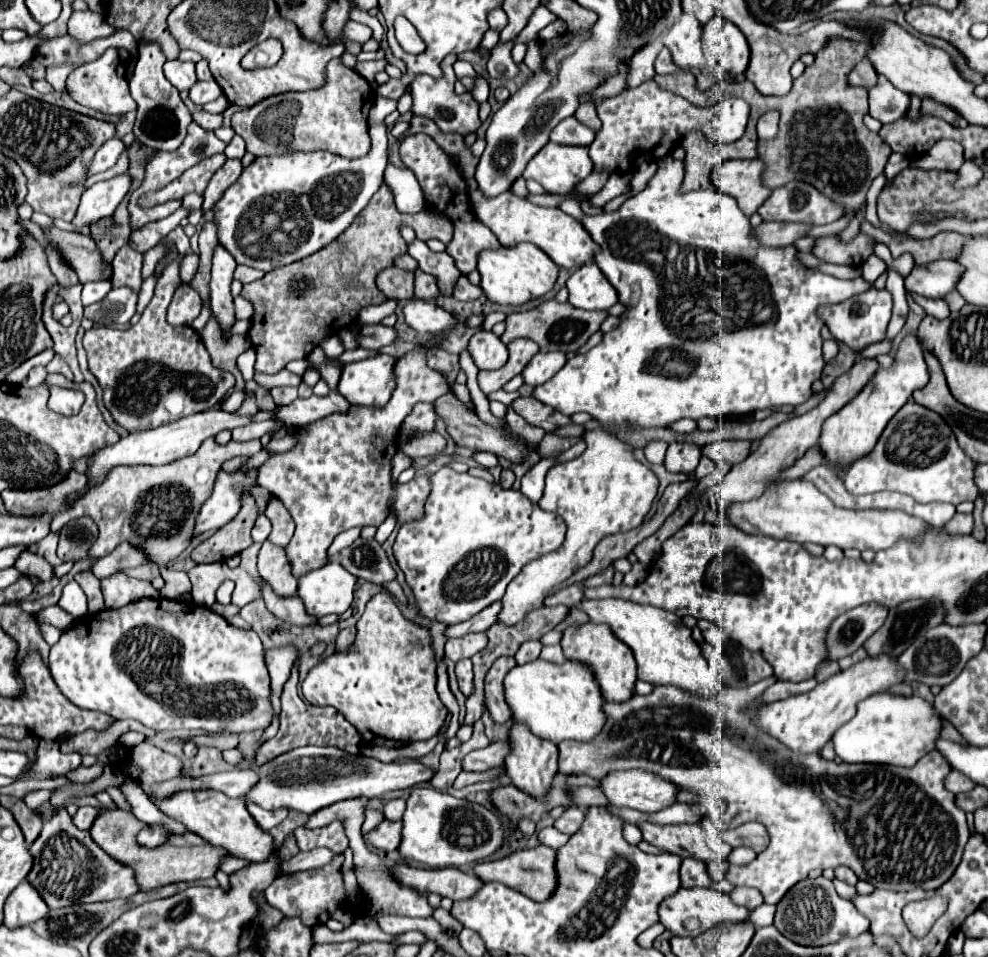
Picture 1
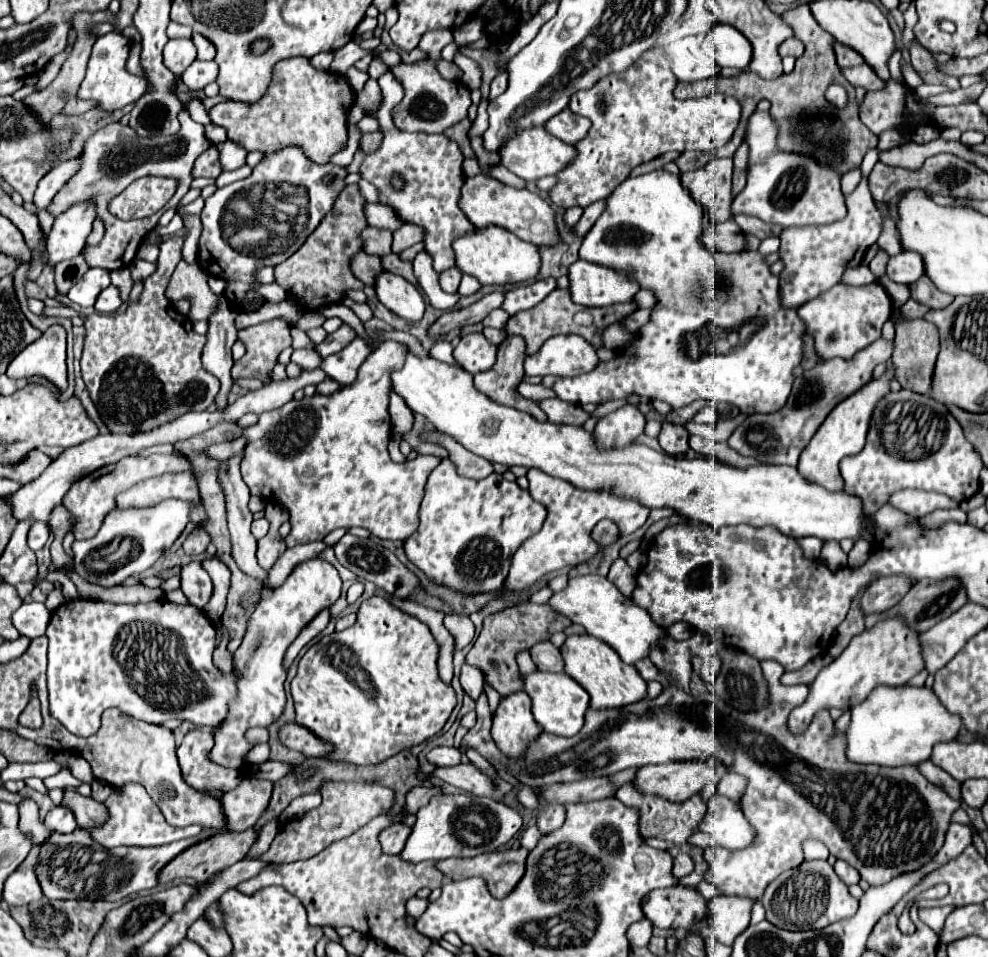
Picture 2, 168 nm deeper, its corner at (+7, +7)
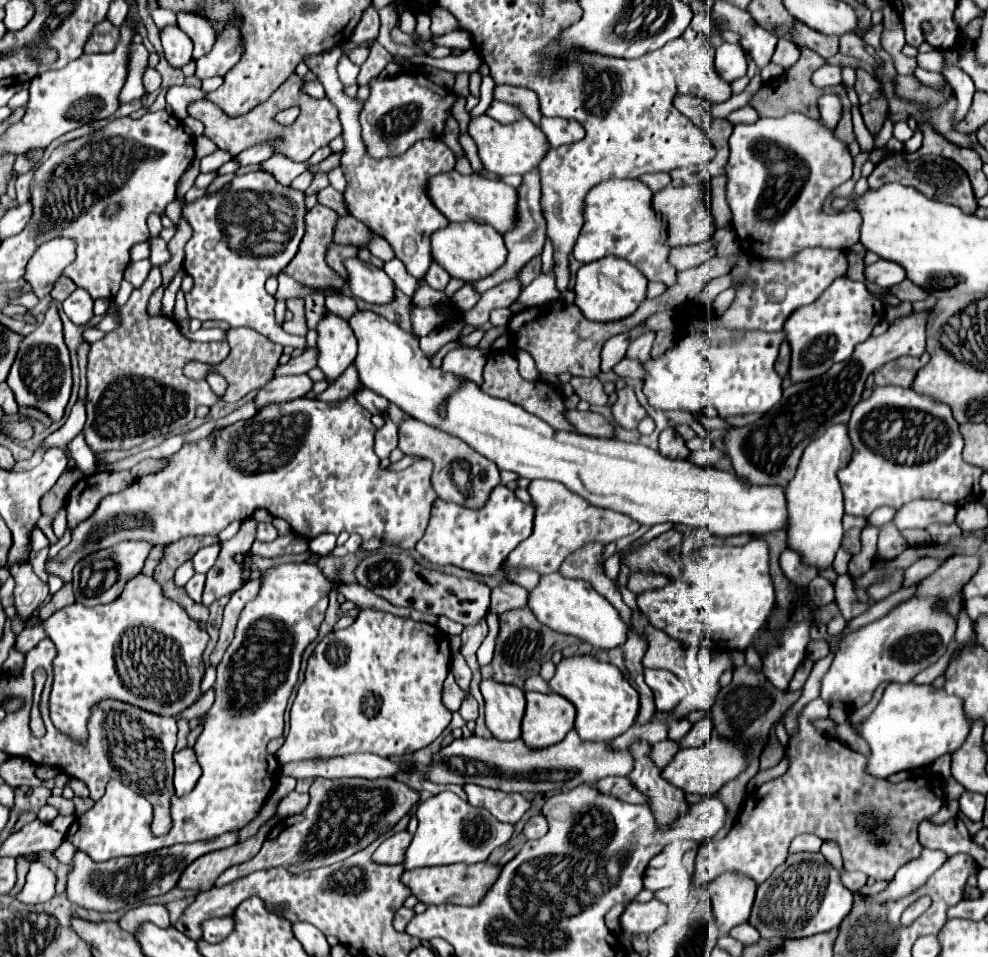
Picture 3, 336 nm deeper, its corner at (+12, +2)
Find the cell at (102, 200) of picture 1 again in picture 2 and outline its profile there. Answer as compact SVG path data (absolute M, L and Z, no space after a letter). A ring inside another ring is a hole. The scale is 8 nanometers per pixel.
M93 200L71 204L53 222L47 238L49 266L65 258L73 258L83 250L87 236L91 234L91 224L97 218L97 204Z

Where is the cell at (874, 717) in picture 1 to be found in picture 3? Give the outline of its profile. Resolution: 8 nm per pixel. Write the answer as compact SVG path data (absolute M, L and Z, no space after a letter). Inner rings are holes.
M890 683L872 715L862 721L860 735L872 751L866 771L874 777L888 777L898 771L930 765L938 757L962 747L968 733L970 719L964 713L960 697L952 697L932 685Z

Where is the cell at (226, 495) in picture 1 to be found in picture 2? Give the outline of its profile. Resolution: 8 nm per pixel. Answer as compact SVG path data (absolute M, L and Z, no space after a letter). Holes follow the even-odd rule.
M165 500L157 504L155 508L129 508L129 510L113 510L107 514L101 530L97 532L95 538L89 540L75 540L73 542L73 564L75 572L95 584L101 586L117 586L121 584L127 576L135 576L151 568L157 558L179 538L179 534L185 530L189 524L191 508L195 504L187 500ZM101 548L107 548L109 556L103 556L107 560L103 572L93 572L91 570L91 552L101 552Z

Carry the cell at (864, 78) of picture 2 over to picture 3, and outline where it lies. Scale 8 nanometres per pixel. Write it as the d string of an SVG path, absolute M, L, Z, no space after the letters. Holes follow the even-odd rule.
M824 65L812 75L812 85L816 87L832 87L838 83L842 83L842 75L840 75L840 67L834 65Z

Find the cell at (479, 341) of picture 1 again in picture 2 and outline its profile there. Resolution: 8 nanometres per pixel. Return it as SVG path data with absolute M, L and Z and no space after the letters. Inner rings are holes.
M473 332L467 336L461 336L457 348L453 350L455 360L471 374L489 370L495 364L497 346L491 344L483 332Z

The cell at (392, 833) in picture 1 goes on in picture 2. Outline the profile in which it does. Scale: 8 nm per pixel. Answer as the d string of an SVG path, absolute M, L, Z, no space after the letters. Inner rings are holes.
M393 822L389 828L381 830L379 834L379 842L383 846L383 850L387 854L399 854L405 846L405 838L409 836L409 826L401 824L401 822Z

